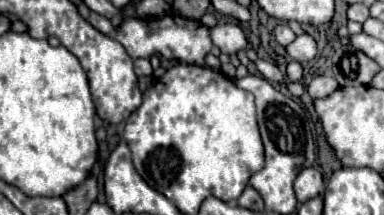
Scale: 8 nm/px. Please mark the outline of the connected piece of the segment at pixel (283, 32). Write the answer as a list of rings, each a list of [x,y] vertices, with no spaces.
[[[282,22],[282,24],[278,24],[278,26],[274,28],[274,38],[276,38],[276,42],[278,42],[280,46],[288,46],[288,44],[296,38],[296,34],[290,30],[290,26],[288,26],[286,22]]]

